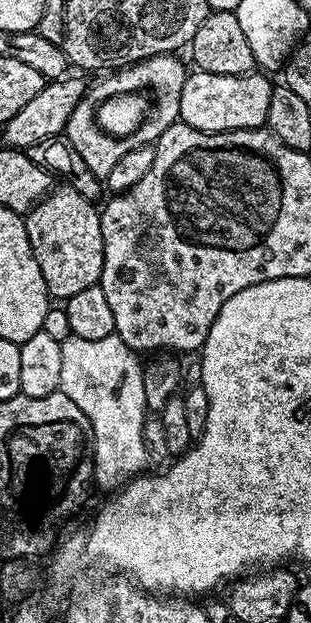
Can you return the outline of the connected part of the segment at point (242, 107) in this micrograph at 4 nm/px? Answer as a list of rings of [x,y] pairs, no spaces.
[[[197,70],[191,71],[184,82],[184,90],[180,90],[181,123],[192,126],[201,132],[235,132],[241,128],[260,128],[268,118],[268,98],[272,98],[271,81],[262,74],[248,76],[225,76],[224,74],[208,74]]]

